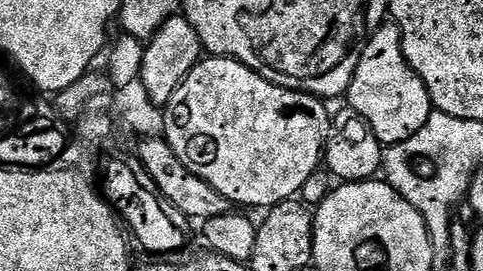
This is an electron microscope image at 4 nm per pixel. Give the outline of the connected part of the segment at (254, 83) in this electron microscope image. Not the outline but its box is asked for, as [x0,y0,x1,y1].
[164,55,332,210]

